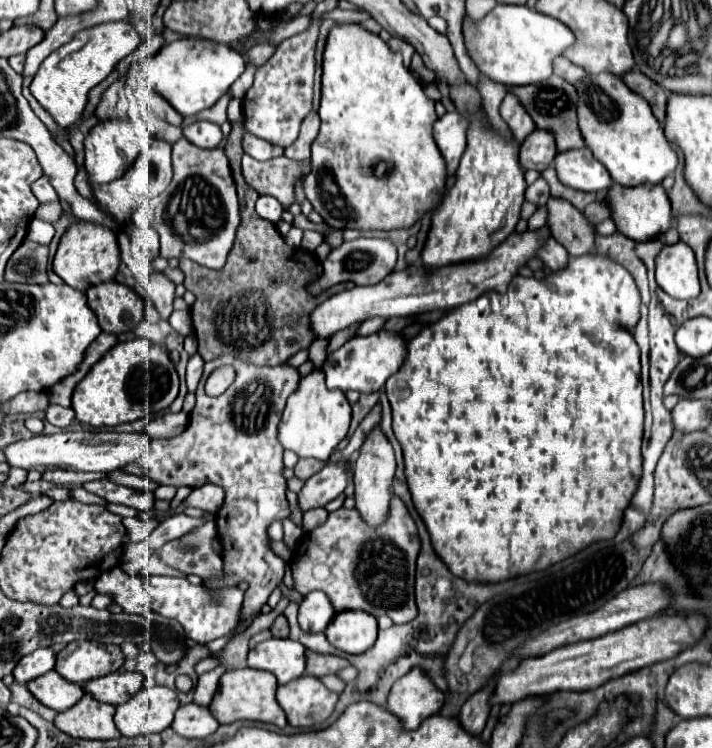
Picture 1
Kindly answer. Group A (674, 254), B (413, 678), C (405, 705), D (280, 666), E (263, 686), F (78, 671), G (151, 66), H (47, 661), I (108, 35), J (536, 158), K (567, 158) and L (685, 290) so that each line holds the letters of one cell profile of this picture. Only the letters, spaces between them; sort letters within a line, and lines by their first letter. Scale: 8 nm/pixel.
A L
B C
D
E
F
G
H
I
J
K

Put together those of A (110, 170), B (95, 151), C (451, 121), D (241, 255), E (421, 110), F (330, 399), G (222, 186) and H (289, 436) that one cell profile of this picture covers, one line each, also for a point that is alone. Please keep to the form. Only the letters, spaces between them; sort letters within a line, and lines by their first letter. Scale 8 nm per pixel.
A B
C
D
E
F H
G

